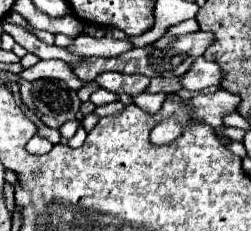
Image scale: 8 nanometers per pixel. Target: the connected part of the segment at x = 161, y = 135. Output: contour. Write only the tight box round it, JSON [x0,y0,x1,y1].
[151,118,181,144]

